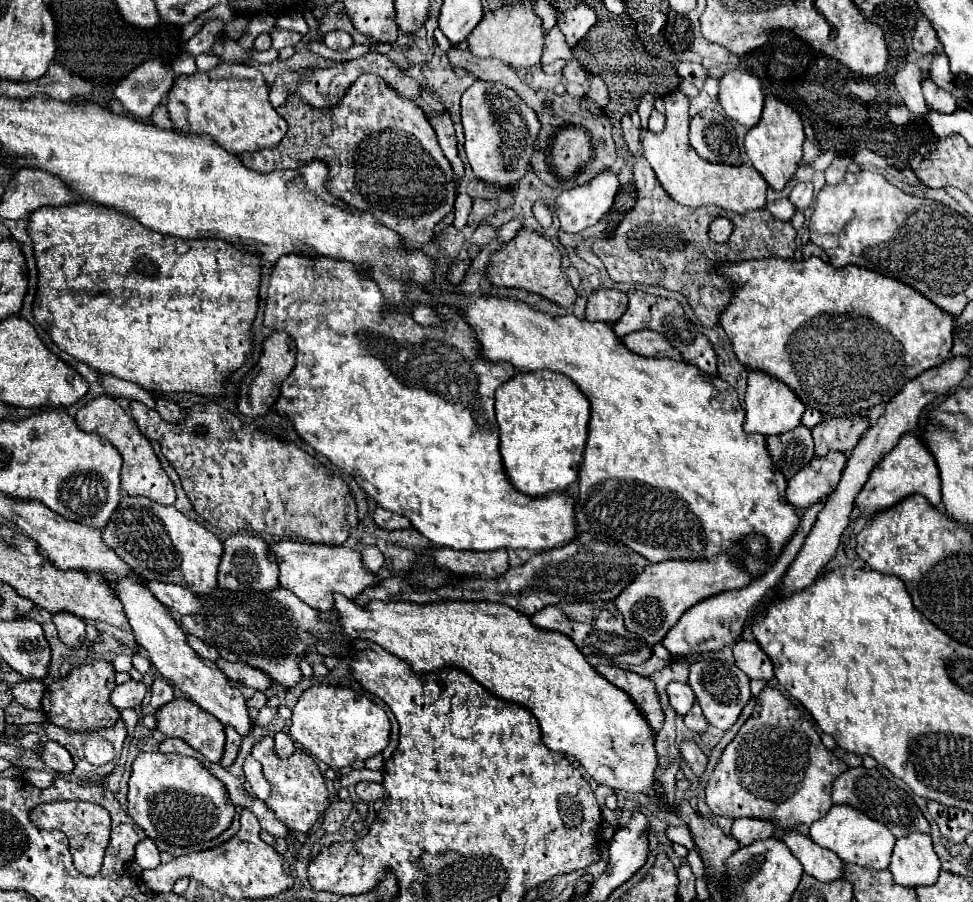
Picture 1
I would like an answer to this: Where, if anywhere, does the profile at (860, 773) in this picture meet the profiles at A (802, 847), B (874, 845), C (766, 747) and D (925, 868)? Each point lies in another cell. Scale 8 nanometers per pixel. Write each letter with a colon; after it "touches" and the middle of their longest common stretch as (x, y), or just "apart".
A: apart
B: touches (869, 817)
C: touches (833, 784)
D: touches (914, 832)

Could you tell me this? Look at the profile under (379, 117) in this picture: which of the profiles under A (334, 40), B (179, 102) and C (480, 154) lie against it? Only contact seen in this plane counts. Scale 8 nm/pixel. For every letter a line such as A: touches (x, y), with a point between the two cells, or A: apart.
A: apart
B: touches (281, 138)
C: apart

